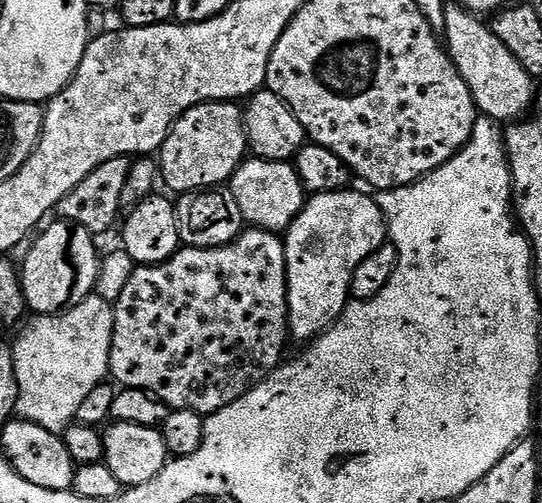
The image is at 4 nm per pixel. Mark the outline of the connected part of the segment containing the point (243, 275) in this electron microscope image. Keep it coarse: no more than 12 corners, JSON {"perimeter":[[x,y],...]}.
{"perimeter":[[284,240],[133,266],[111,378],[213,415],[280,366]]}

